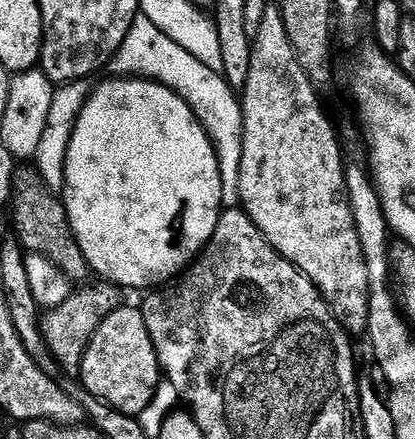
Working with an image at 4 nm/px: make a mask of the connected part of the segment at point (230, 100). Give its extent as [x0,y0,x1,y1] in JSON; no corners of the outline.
[115,17,243,191]

